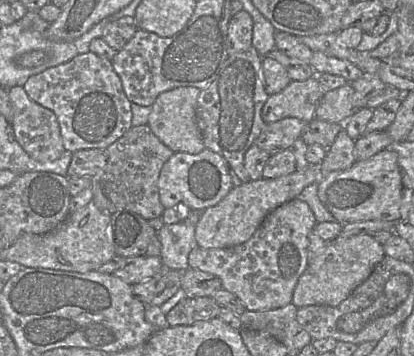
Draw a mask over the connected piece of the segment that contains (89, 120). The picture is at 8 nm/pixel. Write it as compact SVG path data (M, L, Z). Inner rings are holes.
M92 52L29 77L23 88L30 99L56 115L64 148L72 153L82 149L106 149L132 127L132 102L124 92L120 77L110 60Z

